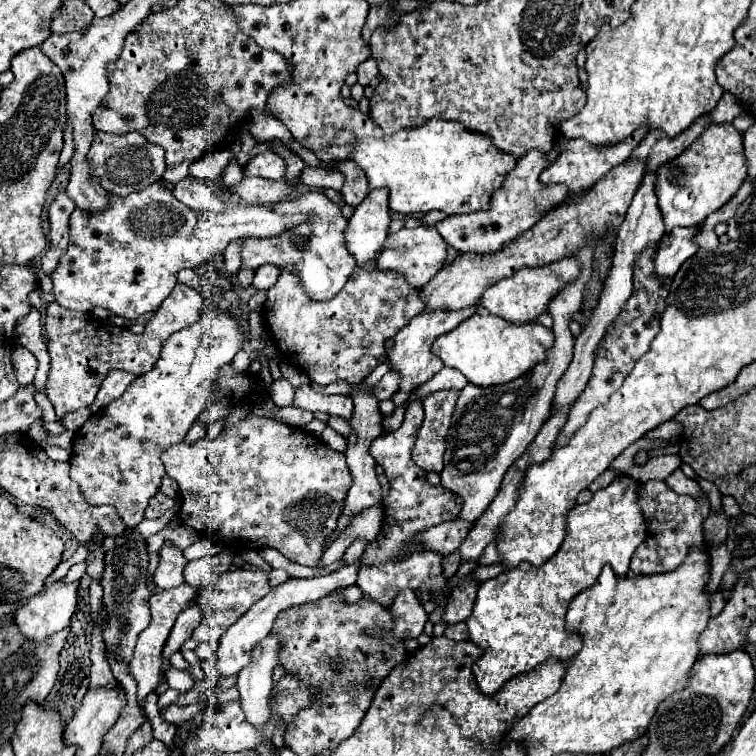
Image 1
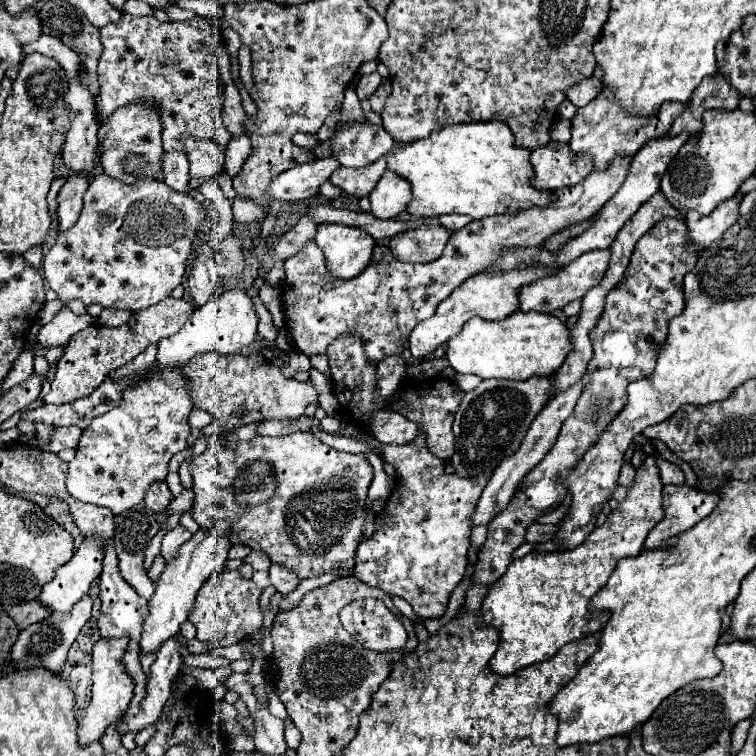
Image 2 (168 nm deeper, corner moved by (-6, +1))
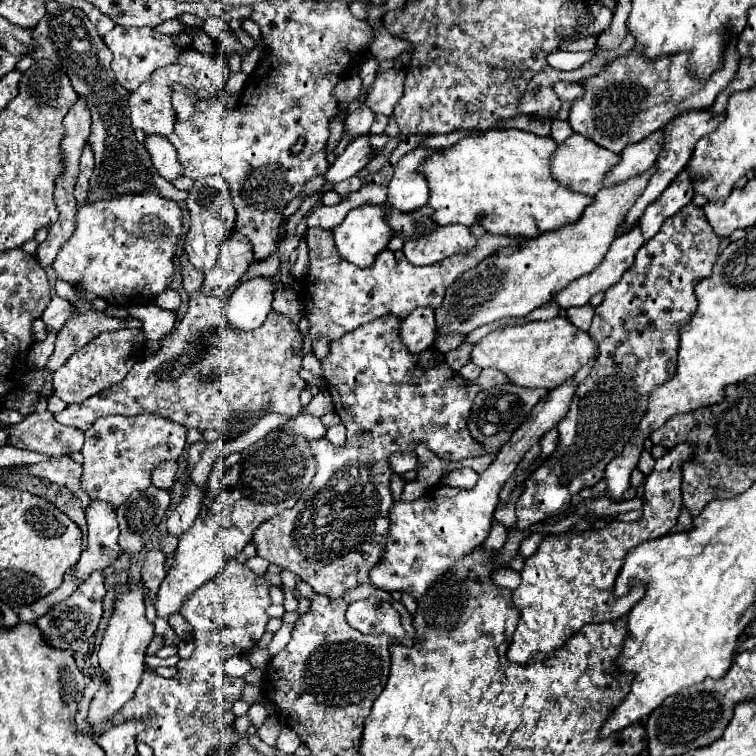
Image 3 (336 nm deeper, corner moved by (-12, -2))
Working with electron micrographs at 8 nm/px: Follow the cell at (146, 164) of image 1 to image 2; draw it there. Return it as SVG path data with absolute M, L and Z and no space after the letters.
M142 102L138 104L126 104L118 108L98 130L98 140L102 142L102 166L104 174L124 182L124 184L134 184L142 176L158 176L162 172L158 160L164 152L162 148L162 120L158 106L154 102Z

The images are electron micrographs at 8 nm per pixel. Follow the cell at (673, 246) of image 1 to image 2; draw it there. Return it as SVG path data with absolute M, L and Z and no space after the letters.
M732 196L732 200L724 200L710 216L700 216L698 212L688 212L688 232L690 240L696 248L708 248L712 242L720 240L722 234L734 226L740 218L740 198Z

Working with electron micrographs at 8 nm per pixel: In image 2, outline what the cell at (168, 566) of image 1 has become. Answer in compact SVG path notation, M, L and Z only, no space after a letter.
M176 526L174 530L170 530L166 536L164 536L164 540L162 540L162 556L166 558L166 560L170 560L170 558L174 558L176 554L178 554L178 548L184 544L184 542L188 542L190 540L190 534L192 532L188 532L184 526Z

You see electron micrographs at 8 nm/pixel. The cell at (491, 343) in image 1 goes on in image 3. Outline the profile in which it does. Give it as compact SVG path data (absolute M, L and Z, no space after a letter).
M554 317L550 321L528 321L488 333L474 345L470 361L482 369L500 369L516 385L554 389L570 379L594 353L596 343L588 333L574 327L564 317Z

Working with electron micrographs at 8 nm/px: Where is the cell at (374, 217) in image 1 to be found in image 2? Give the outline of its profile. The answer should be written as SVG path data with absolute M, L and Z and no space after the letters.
M386 170L384 176L378 180L376 188L370 192L372 214L376 218L396 218L400 212L406 210L412 198L412 186L408 180L402 180L396 172Z

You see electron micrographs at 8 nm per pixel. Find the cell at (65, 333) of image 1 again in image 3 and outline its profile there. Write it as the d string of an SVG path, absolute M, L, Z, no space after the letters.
M120 329L120 331L104 331L96 339L92 339L86 347L76 351L54 375L54 395L58 395L64 403L82 403L88 397L100 393L106 387L122 381L132 365L144 353L146 335L144 329Z

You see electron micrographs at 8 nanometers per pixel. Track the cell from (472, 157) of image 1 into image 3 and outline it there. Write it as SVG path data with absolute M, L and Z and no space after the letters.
M490 129L428 155L418 171L430 187L426 205L432 209L432 219L438 225L460 223L470 227L480 223L490 233L526 239L578 221L594 197L556 185L548 169L556 147L550 137L538 137L520 129Z

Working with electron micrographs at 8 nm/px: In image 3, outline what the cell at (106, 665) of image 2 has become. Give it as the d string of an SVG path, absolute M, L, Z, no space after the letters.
M134 583L134 585L136 587L132 587L132 591L128 595L124 595L122 599L116 601L114 613L108 621L108 627L104 631L104 637L102 637L102 643L98 649L98 661L100 661L100 667L106 671L108 681L94 695L94 701L90 705L90 715L88 715L90 725L108 723L112 719L112 715L116 715L116 711L120 711L120 707L124 707L124 703L132 699L132 695L136 693L136 687L144 675L144 669L146 669L146 663L144 663L146 647L148 647L150 639L154 637L154 625L148 623L148 619L144 615L144 597L142 597L140 583Z

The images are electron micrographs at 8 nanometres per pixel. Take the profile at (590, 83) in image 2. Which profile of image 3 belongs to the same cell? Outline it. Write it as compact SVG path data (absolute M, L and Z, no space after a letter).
M558 81L554 85L556 95L560 97L560 101L574 101L584 93L584 87L580 83L568 83L568 81Z

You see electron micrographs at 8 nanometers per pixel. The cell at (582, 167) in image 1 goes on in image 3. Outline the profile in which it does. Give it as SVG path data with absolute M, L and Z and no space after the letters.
M736 39L730 41L728 51L724 51L724 67L704 83L696 83L688 75L688 55L684 53L644 61L632 49L618 57L606 71L582 79L586 93L572 101L568 123L572 125L574 133L586 135L612 153L620 153L628 143L646 139L686 111L708 111L716 99L716 93L722 91L736 73L740 55L736 55L734 47Z

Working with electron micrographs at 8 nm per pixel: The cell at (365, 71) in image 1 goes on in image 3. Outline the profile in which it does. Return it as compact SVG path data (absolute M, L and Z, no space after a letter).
M360 103L360 107L346 117L344 125L356 135L366 135L370 131L372 121L374 121L374 113L370 111L370 107L366 103Z

